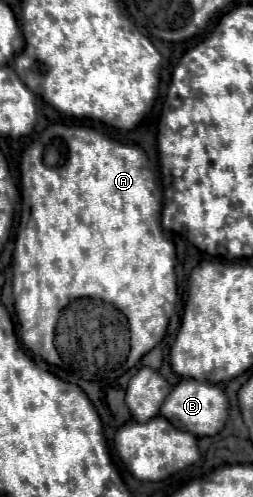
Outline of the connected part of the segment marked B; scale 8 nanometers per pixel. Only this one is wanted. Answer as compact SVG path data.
M186 378L180 380L174 386L174 390L168 394L160 414L164 418L170 418L170 422L174 422L178 430L186 430L194 436L214 436L228 420L228 398L222 392L222 388L216 384L206 384L206 382Z

